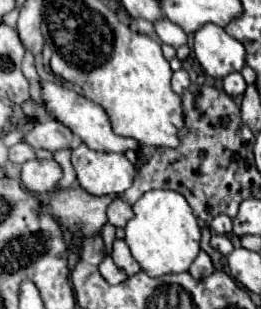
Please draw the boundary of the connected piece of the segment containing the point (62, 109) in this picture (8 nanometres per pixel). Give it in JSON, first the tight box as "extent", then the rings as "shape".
{"extent":[41,81,139,153],"shape":[[[43,81],[43,95],[41,99],[45,101],[45,107],[51,111],[51,115],[61,121],[65,127],[69,127],[73,131],[73,135],[77,135],[89,149],[93,151],[109,151],[109,153],[125,153],[125,151],[139,151],[139,143],[135,139],[129,137],[119,137],[113,133],[111,123],[107,113],[91,103],[89,99],[85,99],[83,95],[77,95],[71,89],[65,89],[63,85],[55,85],[55,83],[45,83]]]}

